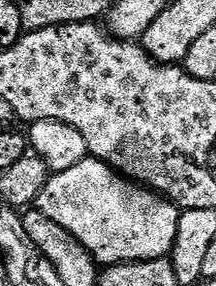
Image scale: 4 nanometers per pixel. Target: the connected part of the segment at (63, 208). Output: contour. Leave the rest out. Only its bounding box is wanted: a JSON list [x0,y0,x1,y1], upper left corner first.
[37,156,181,267]

